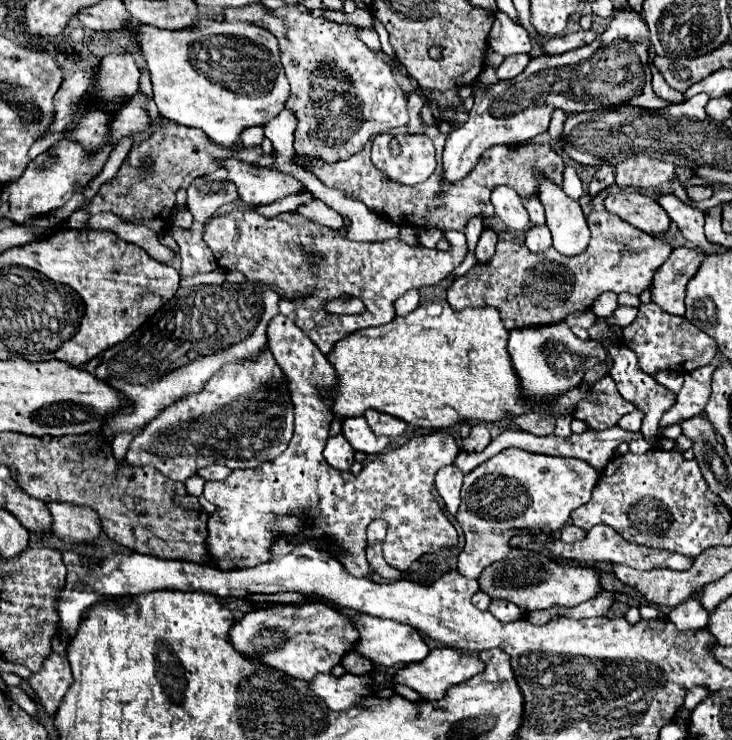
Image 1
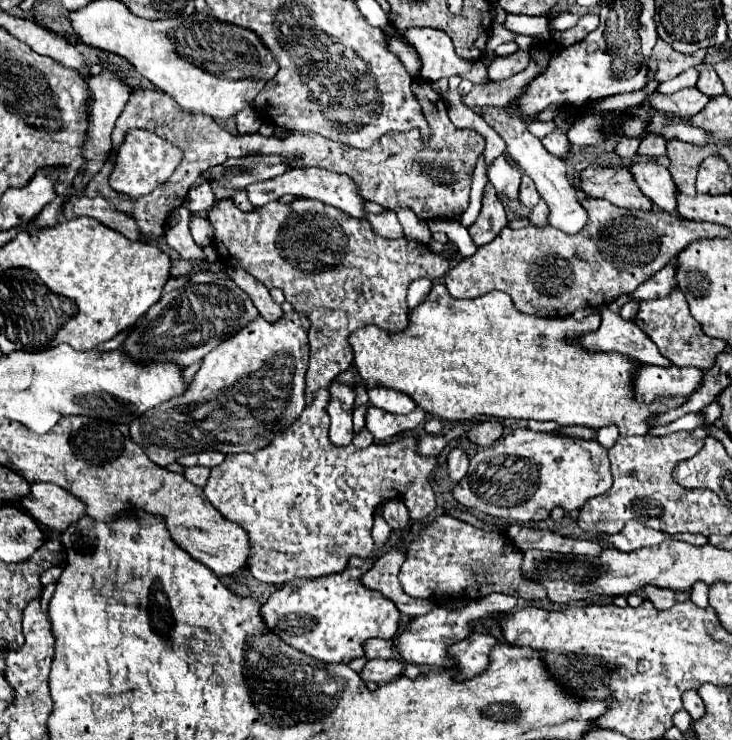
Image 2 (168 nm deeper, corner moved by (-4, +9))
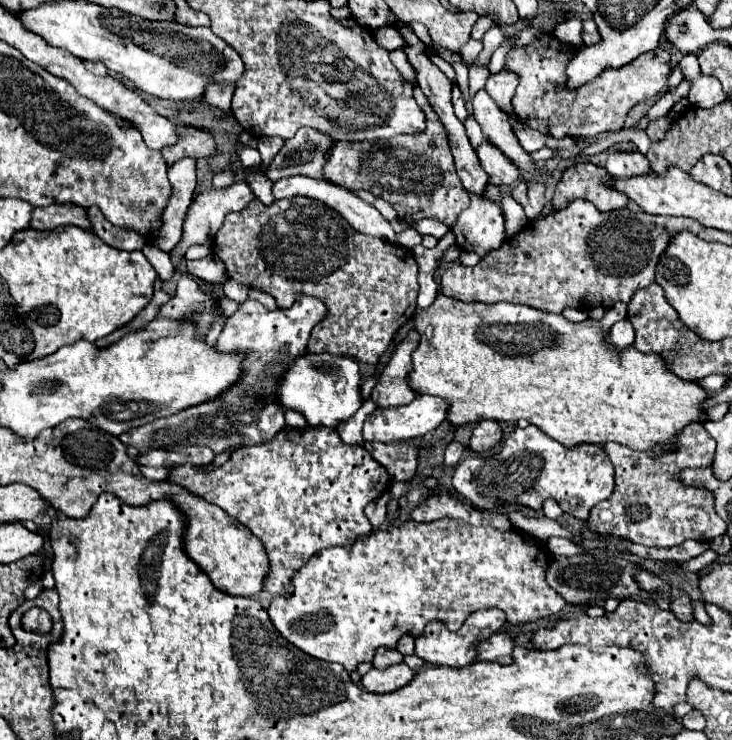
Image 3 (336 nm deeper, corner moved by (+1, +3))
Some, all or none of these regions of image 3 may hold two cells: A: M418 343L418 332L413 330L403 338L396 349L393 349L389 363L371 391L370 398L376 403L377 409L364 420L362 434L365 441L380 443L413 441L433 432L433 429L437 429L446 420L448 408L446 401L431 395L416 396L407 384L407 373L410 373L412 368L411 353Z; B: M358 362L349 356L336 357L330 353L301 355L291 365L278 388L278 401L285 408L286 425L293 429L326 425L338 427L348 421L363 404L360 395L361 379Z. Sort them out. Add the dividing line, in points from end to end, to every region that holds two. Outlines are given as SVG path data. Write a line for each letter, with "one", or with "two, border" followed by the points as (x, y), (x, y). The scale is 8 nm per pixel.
A: two, border (416, 396), (410, 402), (400, 407), (377, 408)
B: two, border (285, 410), (292, 408), (301, 412), (309, 425)

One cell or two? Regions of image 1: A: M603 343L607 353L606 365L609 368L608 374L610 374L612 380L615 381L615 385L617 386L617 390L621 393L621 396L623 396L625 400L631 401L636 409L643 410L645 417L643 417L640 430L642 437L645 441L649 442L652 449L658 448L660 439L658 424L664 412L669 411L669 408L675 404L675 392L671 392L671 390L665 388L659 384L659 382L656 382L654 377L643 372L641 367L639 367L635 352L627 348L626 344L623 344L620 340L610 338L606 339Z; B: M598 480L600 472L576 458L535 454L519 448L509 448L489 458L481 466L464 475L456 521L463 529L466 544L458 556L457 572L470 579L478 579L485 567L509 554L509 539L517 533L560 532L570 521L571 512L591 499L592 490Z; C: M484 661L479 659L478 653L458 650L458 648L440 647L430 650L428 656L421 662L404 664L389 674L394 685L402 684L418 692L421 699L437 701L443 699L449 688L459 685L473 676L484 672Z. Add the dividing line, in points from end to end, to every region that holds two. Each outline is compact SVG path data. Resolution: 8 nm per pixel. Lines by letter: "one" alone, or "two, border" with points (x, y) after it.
A: one
B: one
C: one

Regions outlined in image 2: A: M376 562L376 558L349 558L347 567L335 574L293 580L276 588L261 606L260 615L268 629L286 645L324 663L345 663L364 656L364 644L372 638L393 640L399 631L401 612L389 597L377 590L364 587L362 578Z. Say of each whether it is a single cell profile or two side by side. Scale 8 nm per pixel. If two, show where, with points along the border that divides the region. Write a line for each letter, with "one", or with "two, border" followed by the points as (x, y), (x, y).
A: one

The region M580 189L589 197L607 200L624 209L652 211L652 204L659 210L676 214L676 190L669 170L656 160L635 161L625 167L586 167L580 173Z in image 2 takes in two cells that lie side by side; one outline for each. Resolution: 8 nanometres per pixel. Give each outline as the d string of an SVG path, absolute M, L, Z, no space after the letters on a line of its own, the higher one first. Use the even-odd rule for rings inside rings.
M656 160L635 161L626 165L626 169L633 175L633 180L639 190L651 199L652 204L659 210L676 214L676 190L669 170L659 165Z
M587 166L580 174L580 189L589 197L607 200L624 209L652 211L651 199L639 190L626 166Z

